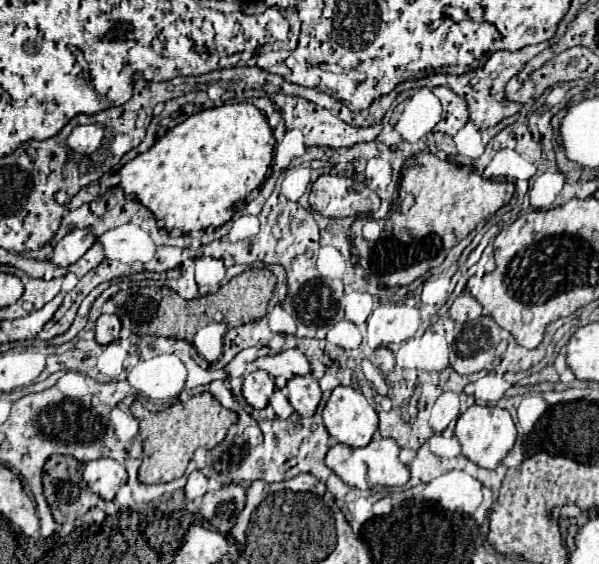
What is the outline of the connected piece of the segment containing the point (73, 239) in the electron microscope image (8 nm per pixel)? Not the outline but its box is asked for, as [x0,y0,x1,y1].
[51,228,95,266]

